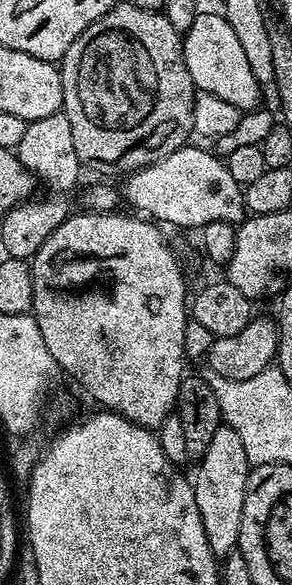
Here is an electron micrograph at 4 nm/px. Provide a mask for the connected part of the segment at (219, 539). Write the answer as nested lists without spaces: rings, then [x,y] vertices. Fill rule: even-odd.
[[[222,424],[198,466],[197,476],[193,478],[193,491],[199,504],[199,520],[203,520],[203,532],[207,532],[207,544],[211,546],[214,558],[224,560],[238,549],[246,480],[251,469],[241,437],[232,427]]]

